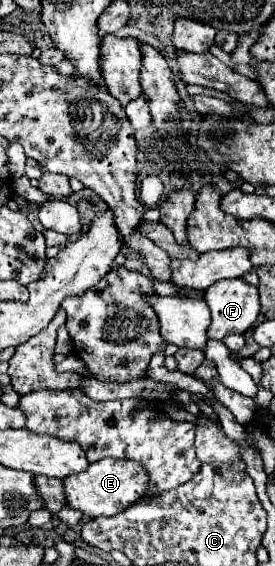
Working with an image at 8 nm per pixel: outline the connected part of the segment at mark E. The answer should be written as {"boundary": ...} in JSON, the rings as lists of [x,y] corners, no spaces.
{"boundary":[[[98,460],[88,466],[82,474],[72,474],[72,478],[64,480],[68,506],[84,512],[90,518],[96,516],[114,516],[126,510],[130,504],[138,502],[146,496],[148,490],[148,472],[142,464],[130,460]]]}

